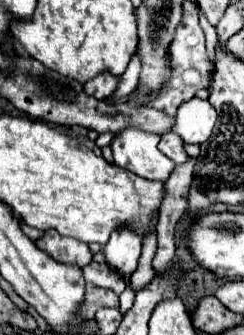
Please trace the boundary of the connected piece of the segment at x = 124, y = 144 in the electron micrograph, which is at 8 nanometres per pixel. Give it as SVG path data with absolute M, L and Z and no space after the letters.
M134 128L122 130L110 144L114 162L146 180L166 182L174 170L174 162L158 150L160 134L150 134Z

